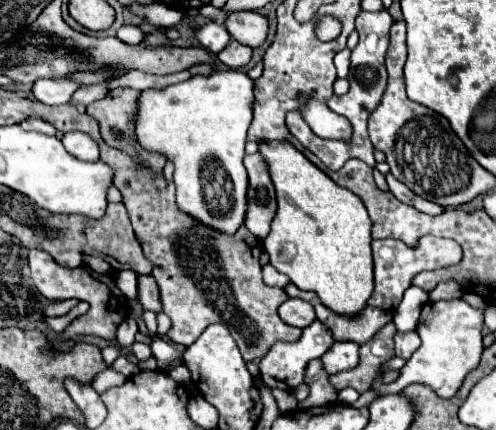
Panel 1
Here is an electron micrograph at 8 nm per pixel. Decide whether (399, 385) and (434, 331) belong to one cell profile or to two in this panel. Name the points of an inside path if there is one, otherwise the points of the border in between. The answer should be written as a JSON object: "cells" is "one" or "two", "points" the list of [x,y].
{"cells":"one","points":[[428,371]]}

